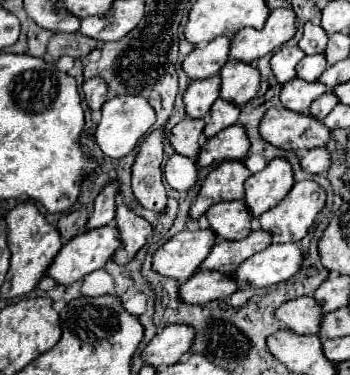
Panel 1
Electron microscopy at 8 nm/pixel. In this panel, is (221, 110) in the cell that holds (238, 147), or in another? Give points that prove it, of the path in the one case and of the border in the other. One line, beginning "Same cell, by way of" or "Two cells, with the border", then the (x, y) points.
Two cells, with the border (204, 138), (214, 137), (214, 135), (223, 131), (226, 127), (239, 122)

